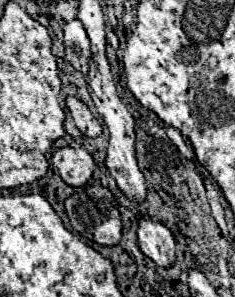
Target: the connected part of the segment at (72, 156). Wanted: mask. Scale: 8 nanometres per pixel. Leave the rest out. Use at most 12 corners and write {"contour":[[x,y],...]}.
{"contour":[[61,147],[51,155],[61,179],[85,185],[95,169],[83,147]]}

